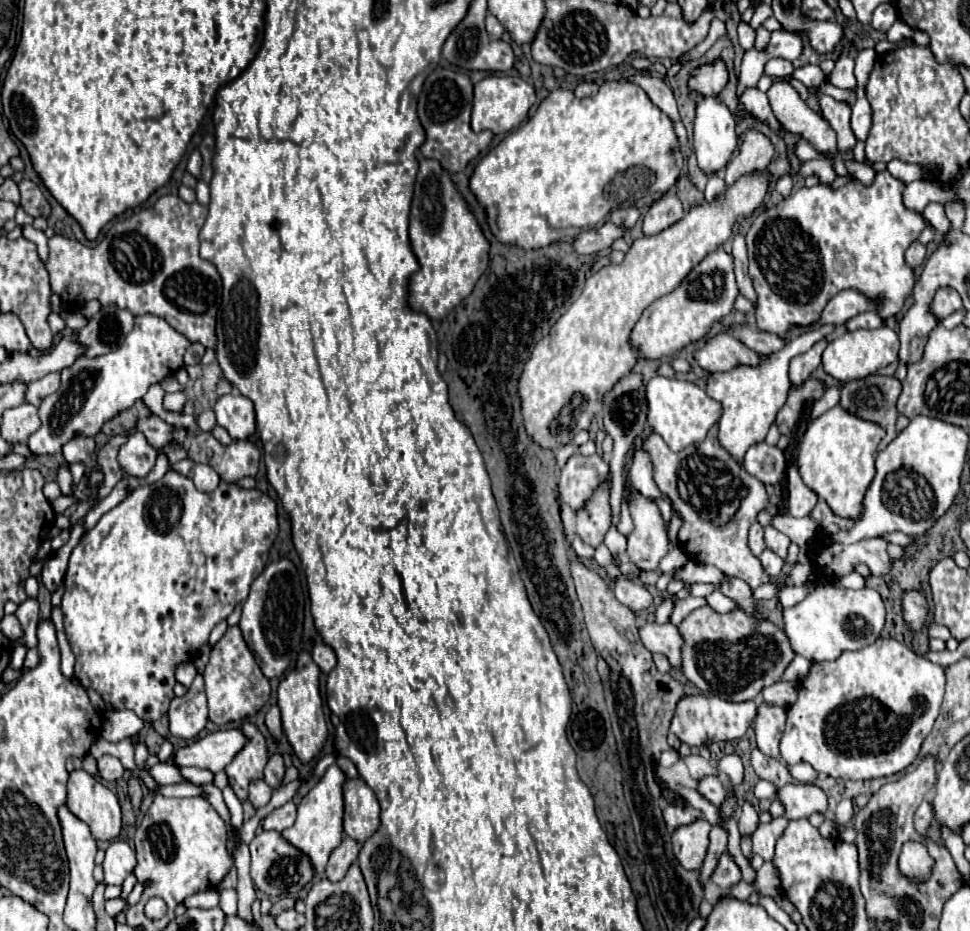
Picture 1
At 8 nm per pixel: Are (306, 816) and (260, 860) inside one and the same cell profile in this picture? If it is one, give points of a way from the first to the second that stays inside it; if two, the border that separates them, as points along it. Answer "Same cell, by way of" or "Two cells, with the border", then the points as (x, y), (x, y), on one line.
Two cells, with the border (281, 832), (281, 835), (291, 845), (294, 845), (309, 856), (309, 859), (311, 859), (315, 866), (316, 876)

